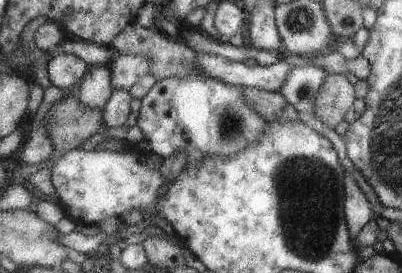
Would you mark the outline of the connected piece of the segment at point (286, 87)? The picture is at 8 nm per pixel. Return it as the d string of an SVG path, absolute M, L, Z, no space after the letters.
M317 66L292 67L278 93L296 112L305 112L305 114L313 116L316 121L321 122L315 116L313 106L315 106L315 94L319 90L319 86L323 86L327 76L329 76L329 72L325 72L323 68L317 68Z

